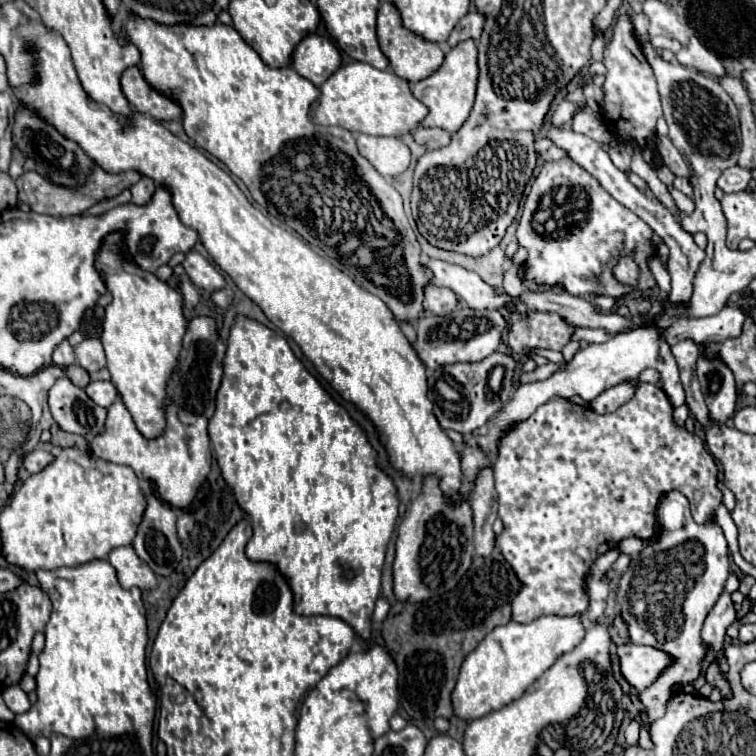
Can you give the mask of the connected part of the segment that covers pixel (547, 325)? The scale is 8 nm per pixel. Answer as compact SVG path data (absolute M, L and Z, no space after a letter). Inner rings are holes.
M511 312L507 320L511 322L507 340L515 356L525 356L529 348L563 350L573 334L573 328L559 314L527 312L527 318L523 318L519 312Z

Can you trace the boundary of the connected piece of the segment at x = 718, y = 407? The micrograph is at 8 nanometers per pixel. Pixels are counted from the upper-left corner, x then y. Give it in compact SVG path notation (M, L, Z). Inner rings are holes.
M701 356L697 362L697 376L709 408L709 420L713 424L725 424L727 418L733 416L737 402L735 378L731 370L727 370L719 358L707 360Z

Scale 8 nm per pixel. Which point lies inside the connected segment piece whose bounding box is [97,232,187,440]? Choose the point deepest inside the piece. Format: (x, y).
(144, 325)

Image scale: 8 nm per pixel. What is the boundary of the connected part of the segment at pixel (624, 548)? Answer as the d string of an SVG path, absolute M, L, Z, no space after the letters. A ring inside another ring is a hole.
M631 536L631 538L625 538L619 542L619 552L621 554L629 554L629 556L635 556L639 554L639 550L643 550L643 540Z

